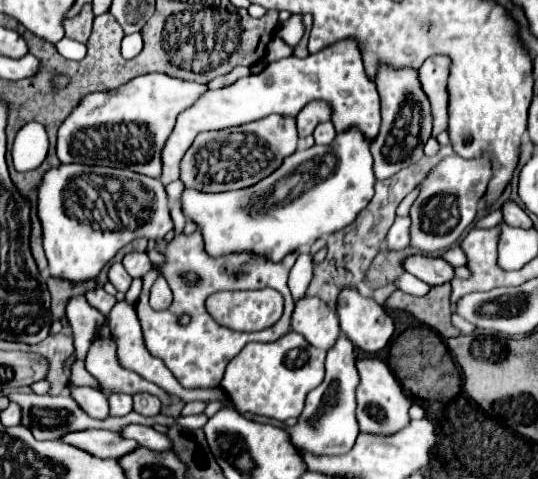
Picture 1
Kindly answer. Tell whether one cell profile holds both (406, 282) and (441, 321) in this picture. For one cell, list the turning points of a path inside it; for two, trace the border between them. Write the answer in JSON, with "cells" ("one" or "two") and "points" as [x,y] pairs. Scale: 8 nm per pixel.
{"cells":"two","points":[[397,290],[415,296],[424,296],[425,294],[429,293],[431,286]]}

